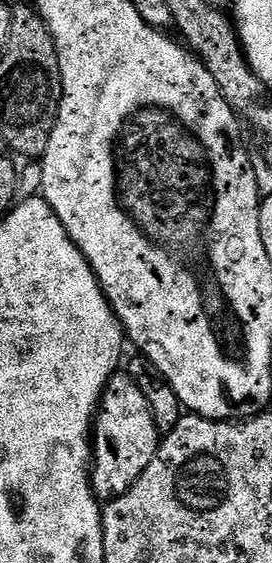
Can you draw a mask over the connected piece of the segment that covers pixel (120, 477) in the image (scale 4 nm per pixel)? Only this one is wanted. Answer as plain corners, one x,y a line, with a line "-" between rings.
127,372
112,375
104,391
94,423
92,439
92,490
97,499
111,500
122,496
150,468
160,447
162,432
156,427
150,404

